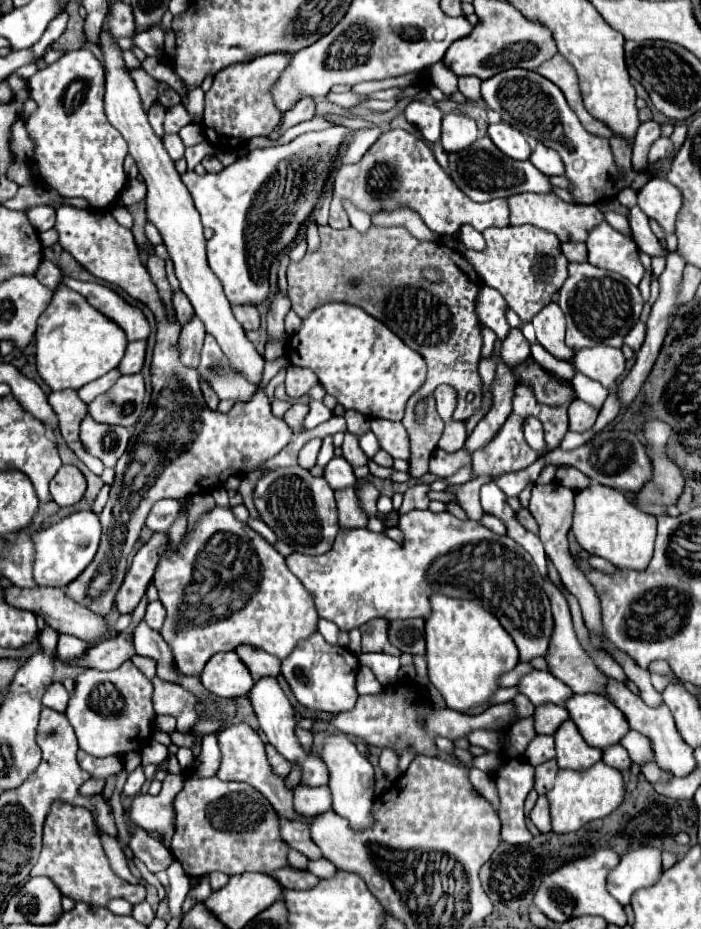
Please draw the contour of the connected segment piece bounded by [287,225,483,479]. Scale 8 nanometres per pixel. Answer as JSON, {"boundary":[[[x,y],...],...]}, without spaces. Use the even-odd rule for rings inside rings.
{"boundary":[[[319,225],[319,249],[315,253],[307,253],[301,261],[289,263],[287,269],[287,295],[291,301],[293,311],[305,319],[311,311],[321,307],[323,303],[349,303],[365,309],[371,317],[383,321],[405,345],[409,345],[413,351],[417,351],[425,361],[427,361],[427,379],[419,387],[419,391],[409,399],[407,409],[405,409],[405,419],[401,421],[403,427],[407,429],[409,441],[411,441],[411,457],[409,457],[409,475],[413,479],[423,477],[429,471],[429,457],[437,449],[437,443],[443,433],[443,421],[437,415],[435,409],[435,397],[433,391],[439,385],[451,385],[457,391],[457,407],[453,413],[455,421],[467,421],[475,411],[481,407],[481,379],[477,373],[479,357],[481,357],[481,321],[475,313],[477,305],[477,295],[481,289],[481,281],[477,273],[463,261],[461,255],[457,255],[453,249],[447,245],[435,243],[435,241],[419,241],[415,239],[405,227],[375,227],[371,225],[369,231],[359,233],[357,229],[349,227],[343,231],[331,229],[329,225]],[[423,267],[437,267],[443,273],[443,283],[431,285],[429,281],[423,281]],[[467,393],[473,393],[475,399],[467,403]],[[419,401],[425,401],[425,419],[423,423],[417,421],[415,417],[415,407]]]}

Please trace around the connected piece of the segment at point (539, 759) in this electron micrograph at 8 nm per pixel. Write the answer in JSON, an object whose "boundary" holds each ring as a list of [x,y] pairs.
{"boundary":[[[535,737],[535,739],[529,743],[527,751],[525,751],[525,759],[527,759],[533,767],[537,767],[537,765],[541,765],[541,763],[553,759],[553,757],[555,757],[553,737]]]}

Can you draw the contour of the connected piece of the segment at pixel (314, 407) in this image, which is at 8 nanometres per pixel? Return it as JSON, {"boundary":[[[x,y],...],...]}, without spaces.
{"boundary":[[[317,383],[307,395],[309,395],[309,403],[307,403],[309,405],[309,413],[303,419],[303,425],[305,427],[315,427],[315,425],[327,421],[331,417],[331,411],[323,403],[323,397],[325,397],[326,391],[321,383]]]}

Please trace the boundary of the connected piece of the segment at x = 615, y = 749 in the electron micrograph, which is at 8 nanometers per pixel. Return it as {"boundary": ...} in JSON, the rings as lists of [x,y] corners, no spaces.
{"boundary":[[[609,745],[603,749],[603,763],[607,763],[609,767],[615,767],[619,771],[625,771],[631,767],[631,759],[629,753],[621,747],[621,745]]]}

